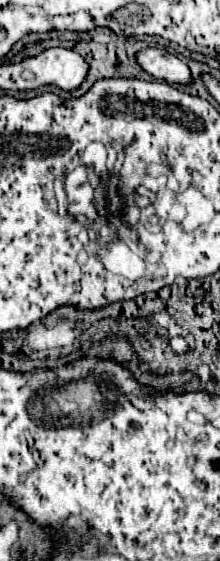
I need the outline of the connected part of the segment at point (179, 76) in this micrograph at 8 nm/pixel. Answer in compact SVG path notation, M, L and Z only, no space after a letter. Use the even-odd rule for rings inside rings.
M146 48L136 54L136 60L148 74L168 84L190 84L192 82L190 68L182 60L178 60L174 54L170 54L168 50Z

